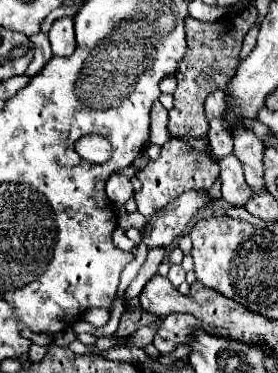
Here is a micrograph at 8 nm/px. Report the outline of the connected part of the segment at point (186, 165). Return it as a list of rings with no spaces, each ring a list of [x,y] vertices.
[[[172,137],[168,143],[162,145],[160,157],[156,161],[150,161],[146,169],[142,169],[136,175],[142,183],[142,189],[134,193],[134,199],[138,203],[138,211],[146,217],[152,217],[152,213],[160,211],[164,205],[180,197],[180,193],[186,191],[208,191],[212,183],[220,177],[220,165],[212,161],[208,155],[196,151],[188,143],[184,143],[178,137]]]

